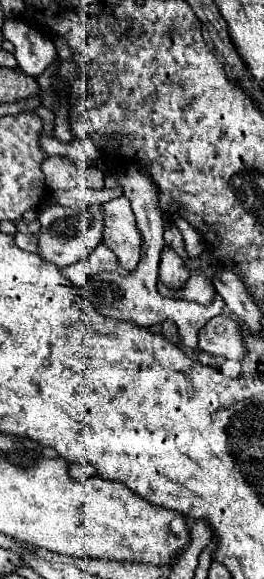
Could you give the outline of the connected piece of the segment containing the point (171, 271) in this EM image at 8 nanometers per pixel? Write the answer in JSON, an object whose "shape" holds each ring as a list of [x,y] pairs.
{"shape":[[[165,247],[159,263],[159,279],[167,287],[177,289],[177,287],[183,287],[189,277],[191,277],[191,271],[187,269],[185,261],[171,247]]]}

